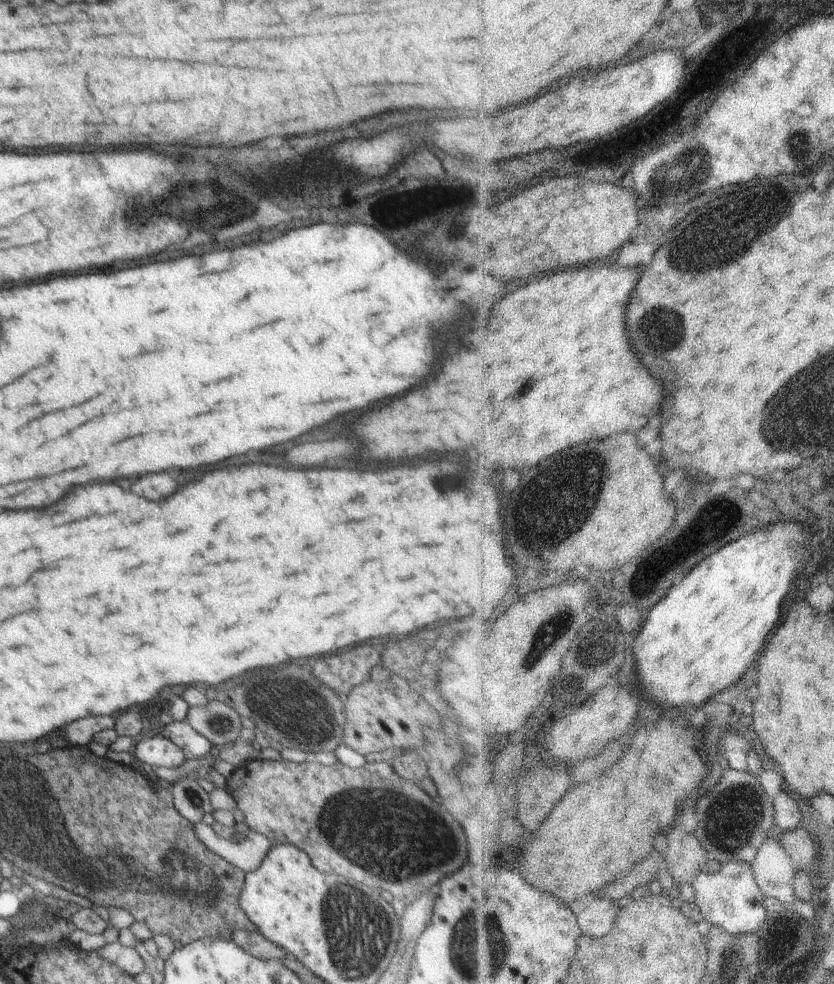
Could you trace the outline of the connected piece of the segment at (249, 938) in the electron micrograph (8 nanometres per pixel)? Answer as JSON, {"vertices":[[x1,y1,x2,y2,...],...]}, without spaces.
{"vertices":[[237,930,233,933,232,938,234,943,258,959,278,959,282,961,288,953,285,948,268,940,259,930]]}

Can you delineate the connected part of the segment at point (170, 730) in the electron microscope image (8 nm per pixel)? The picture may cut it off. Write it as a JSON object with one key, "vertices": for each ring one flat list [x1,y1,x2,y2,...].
{"vertices":[[186,720,174,721,169,725,161,725,161,729,157,734,170,739,185,754,198,758,208,755,213,745,207,738,198,734]]}

